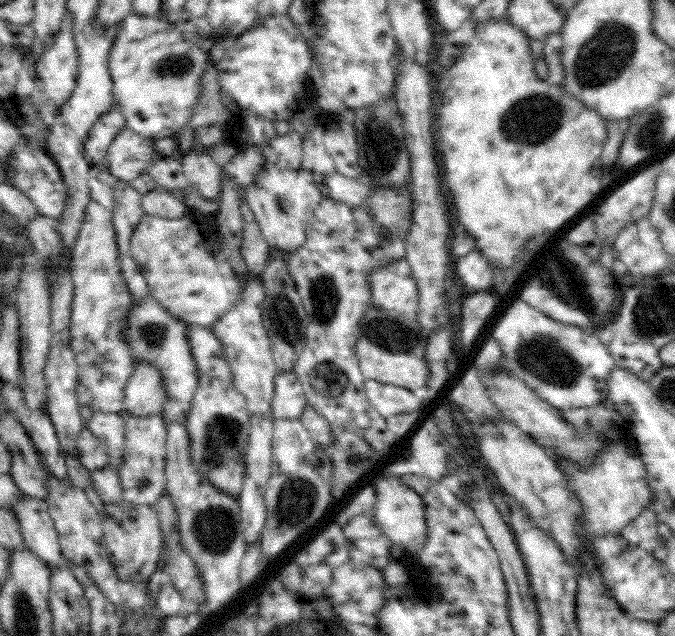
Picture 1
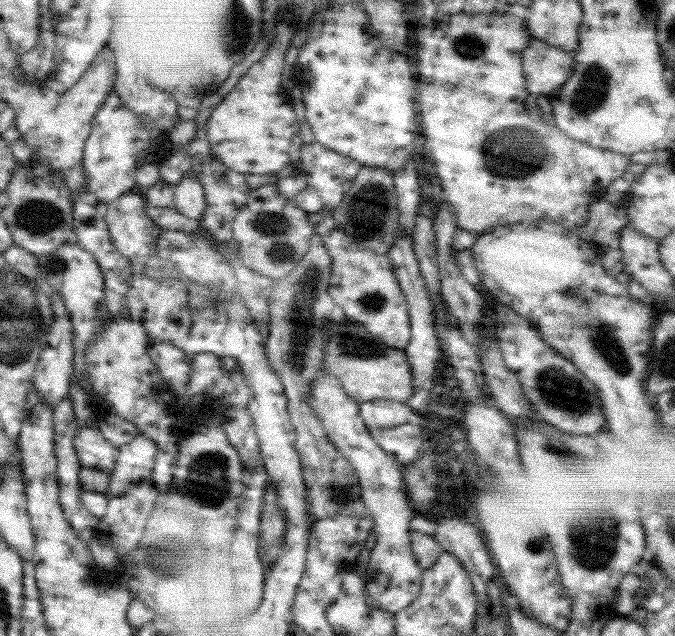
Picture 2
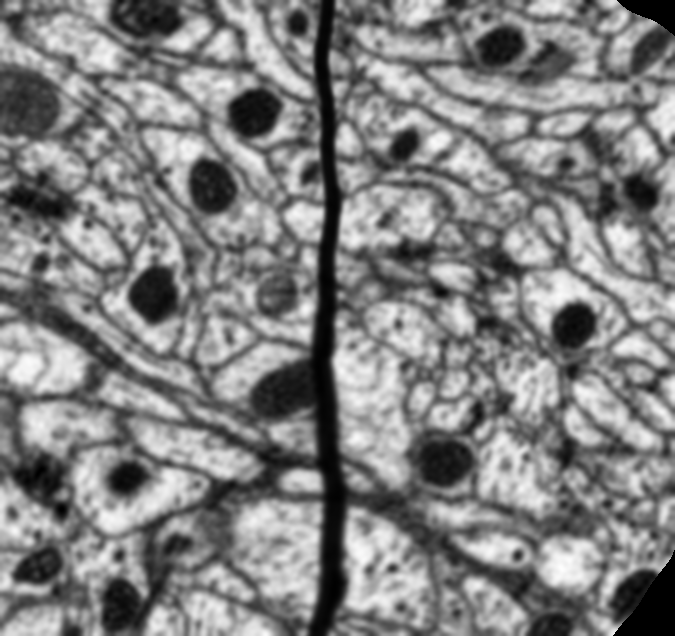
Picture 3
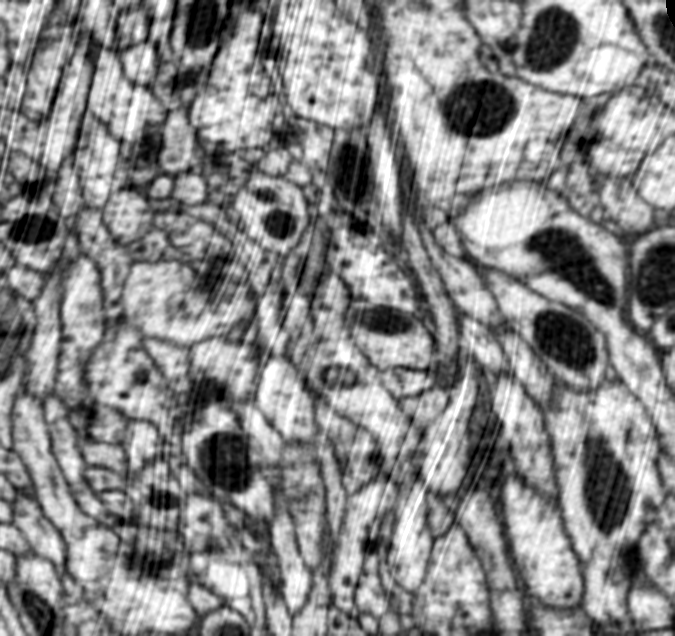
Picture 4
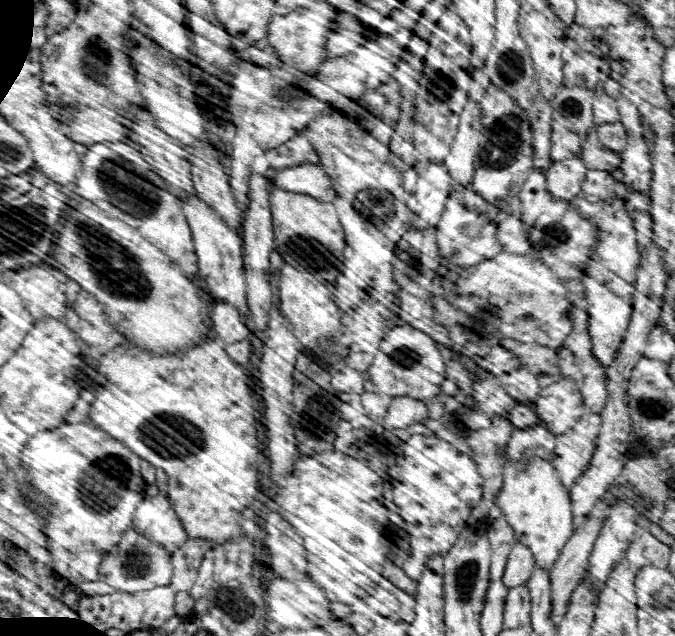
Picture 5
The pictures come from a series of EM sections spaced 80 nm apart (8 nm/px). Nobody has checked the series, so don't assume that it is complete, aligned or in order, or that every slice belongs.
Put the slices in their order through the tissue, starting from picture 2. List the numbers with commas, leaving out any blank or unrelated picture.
2, 4, 5, 1, 3

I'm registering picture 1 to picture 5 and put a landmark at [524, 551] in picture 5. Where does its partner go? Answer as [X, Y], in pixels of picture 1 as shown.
[163, 17]

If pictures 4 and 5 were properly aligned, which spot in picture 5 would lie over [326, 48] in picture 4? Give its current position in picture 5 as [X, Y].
[327, 520]

